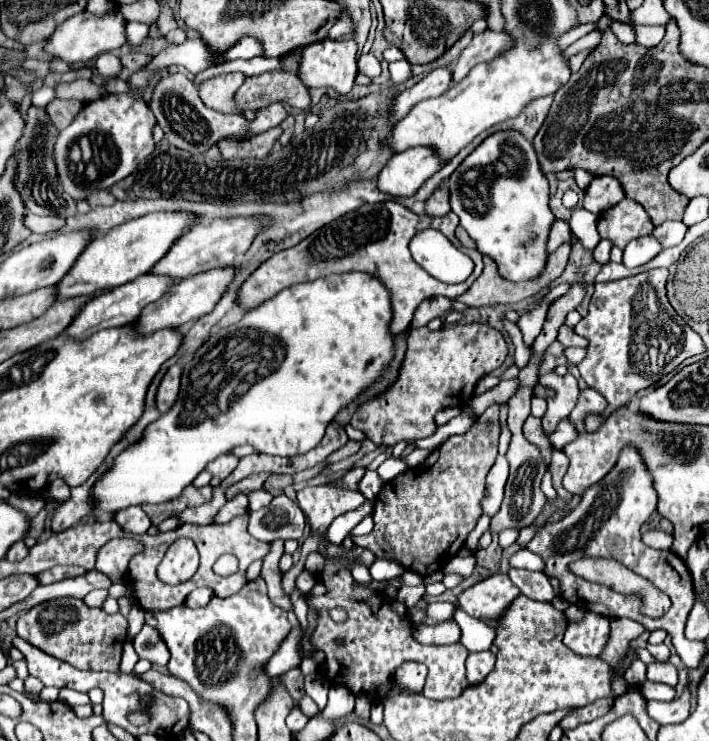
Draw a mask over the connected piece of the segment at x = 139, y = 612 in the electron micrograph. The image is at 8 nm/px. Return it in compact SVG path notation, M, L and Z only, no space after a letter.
M135 603L135 605L131 607L131 611L129 611L127 621L129 621L127 633L129 633L129 639L133 639L133 637L141 631L141 627L145 625L145 611L143 611L141 607L137 607L137 603Z

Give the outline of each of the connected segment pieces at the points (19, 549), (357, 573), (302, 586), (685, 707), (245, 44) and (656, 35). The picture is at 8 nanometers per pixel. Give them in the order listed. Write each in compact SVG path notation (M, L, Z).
M19 541L19 543L13 543L11 547L9 547L9 551L7 551L7 555L5 555L5 559L11 559L11 561L19 561L19 559L23 559L25 555L27 555L27 545L23 543L23 541Z
M340 560L340 562L344 566L350 568L350 571L352 572L352 576L359 583L364 584L364 583L369 583L369 581L372 581L373 578L371 577L367 567L362 565L350 564L346 560Z
M303 569L303 571L299 573L299 577L297 577L295 583L297 583L297 589L299 589L299 591L303 591L303 593L311 591L311 587L315 585L315 573Z
M689 691L673 701L661 703L661 701L649 701L647 703L649 715L659 723L659 725L677 725L683 723L689 717Z
M243 37L235 47L231 47L221 59L223 61L233 61L233 59L251 59L251 57L261 57L263 49L253 37Z
M635 27L635 31L637 31L637 45L643 45L647 49L655 47L665 35L665 27Z

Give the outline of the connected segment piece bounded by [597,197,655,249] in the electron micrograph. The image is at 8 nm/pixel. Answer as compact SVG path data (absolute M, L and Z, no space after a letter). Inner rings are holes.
M623 197L613 209L605 211L599 217L599 235L603 239L609 239L613 245L625 249L625 245L631 239L643 237L653 233L653 223L647 215L647 211L643 211L643 207L639 207L639 203Z

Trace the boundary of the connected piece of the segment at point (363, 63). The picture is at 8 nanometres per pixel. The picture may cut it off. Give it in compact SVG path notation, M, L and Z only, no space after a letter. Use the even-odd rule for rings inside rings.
M367 53L367 55L361 55L359 57L359 71L363 73L363 75L367 75L367 77L379 77L381 75L381 63L379 63L379 59L377 57L373 57L371 53Z

